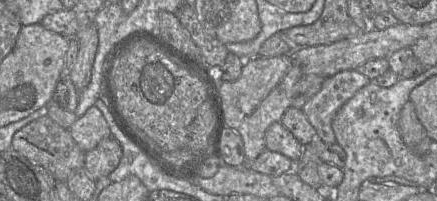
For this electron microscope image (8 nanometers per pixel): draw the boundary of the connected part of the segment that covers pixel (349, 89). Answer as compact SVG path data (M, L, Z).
M343 70L325 79L321 90L307 101L302 111L316 130L316 138L336 143L332 120L337 111L371 80L358 70Z

